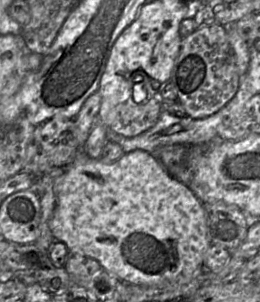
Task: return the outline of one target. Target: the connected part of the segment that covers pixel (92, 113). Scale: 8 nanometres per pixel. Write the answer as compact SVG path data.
M96 91L86 99L79 113L74 118L77 127L79 149L73 162L66 166L63 173L54 181L55 208L50 221L53 237L55 241L63 242L68 250L78 251L87 257L97 260L103 270L120 279L122 282L144 286L155 286L163 282L188 283L203 270L203 258L211 245L207 215L203 203L197 198L188 185L179 181L167 172L156 158L155 154L143 150L134 150L129 153L124 153L121 158L112 163L105 163L100 158L90 158L84 151L83 146L97 120L100 104L101 96L99 92Z

